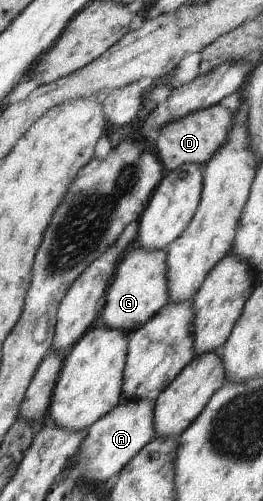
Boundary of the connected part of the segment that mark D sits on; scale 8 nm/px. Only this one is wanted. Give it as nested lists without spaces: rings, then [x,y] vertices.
[[[215,104],[205,110],[193,112],[183,120],[167,124],[153,137],[151,144],[167,172],[175,171],[187,164],[199,164],[202,168],[225,142],[227,132],[231,130],[231,124],[233,124],[231,112]]]

